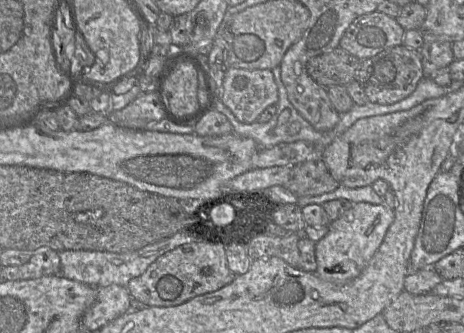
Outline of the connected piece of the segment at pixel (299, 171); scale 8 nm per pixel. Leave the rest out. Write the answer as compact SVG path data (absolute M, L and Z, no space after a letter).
M322 159L293 166L286 188L298 197L317 196L334 191L339 186Z

